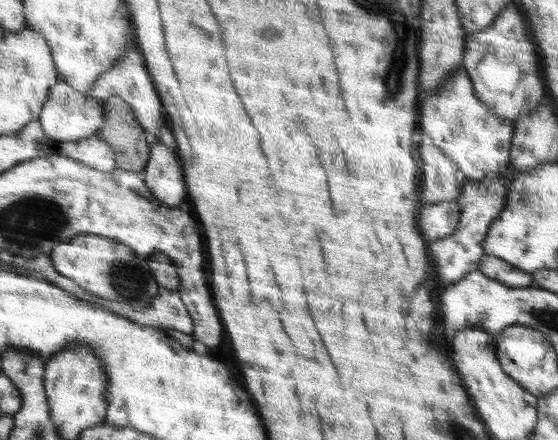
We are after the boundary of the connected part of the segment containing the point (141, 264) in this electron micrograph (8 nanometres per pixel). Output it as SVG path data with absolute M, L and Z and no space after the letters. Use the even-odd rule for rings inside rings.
M79 234L67 243L53 247L49 255L59 275L72 279L87 292L127 304L137 311L149 307L153 298L161 292L147 260L142 260L130 247L111 238Z

